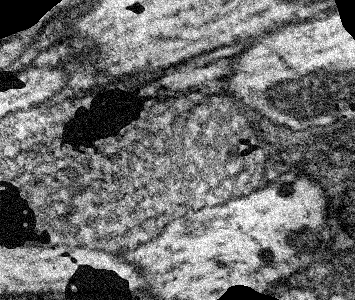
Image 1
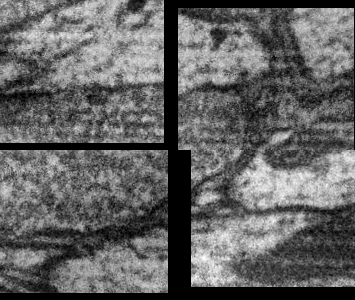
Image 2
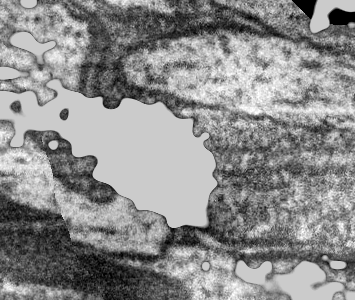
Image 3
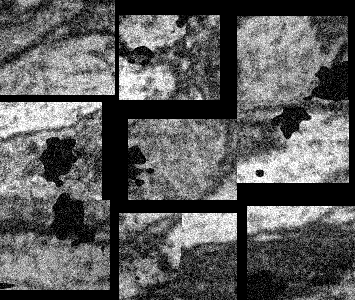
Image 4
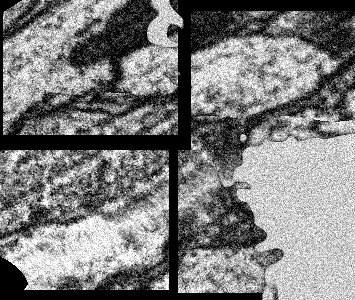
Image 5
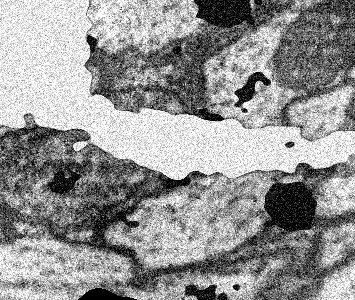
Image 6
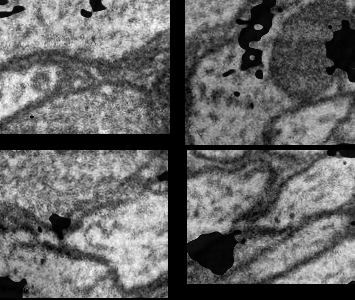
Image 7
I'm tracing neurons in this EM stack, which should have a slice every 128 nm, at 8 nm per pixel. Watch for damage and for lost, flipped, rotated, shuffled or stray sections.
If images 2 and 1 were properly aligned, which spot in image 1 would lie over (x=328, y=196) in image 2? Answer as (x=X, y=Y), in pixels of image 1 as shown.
(x=277, y=39)

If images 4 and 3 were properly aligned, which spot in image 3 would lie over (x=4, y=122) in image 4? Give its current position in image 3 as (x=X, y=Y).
(x=344, y=124)

